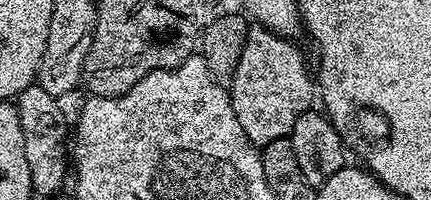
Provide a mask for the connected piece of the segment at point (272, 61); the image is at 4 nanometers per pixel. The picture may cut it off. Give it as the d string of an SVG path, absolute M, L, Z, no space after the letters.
M250 26L247 41L243 45L243 57L239 57L239 69L231 88L235 117L243 125L243 133L255 144L264 145L283 139L293 132L295 121L310 110L309 98L315 95L311 73L305 69L301 51L286 36L276 35L266 27Z

